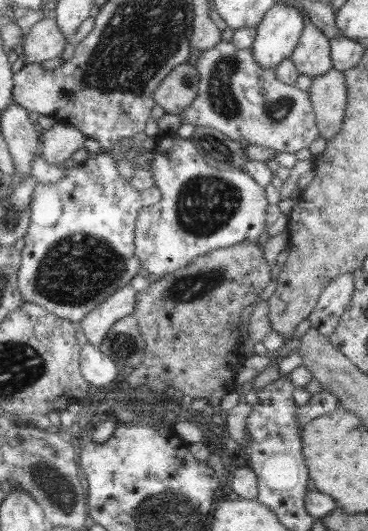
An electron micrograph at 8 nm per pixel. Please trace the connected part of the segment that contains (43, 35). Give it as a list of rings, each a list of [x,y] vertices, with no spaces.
[[[43,18],[28,29],[22,39],[25,64],[42,63],[60,57],[67,43],[56,20]]]

